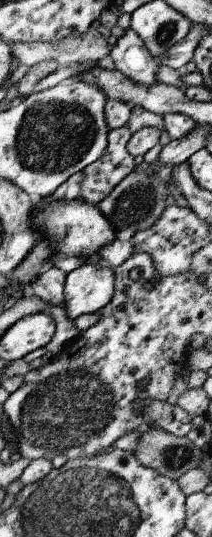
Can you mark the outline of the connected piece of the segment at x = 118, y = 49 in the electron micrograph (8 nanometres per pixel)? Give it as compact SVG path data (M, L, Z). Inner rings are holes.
M127 28L110 49L109 54L114 60L114 66L122 74L130 77L135 83L158 83L155 81L155 74L160 64L134 30Z

